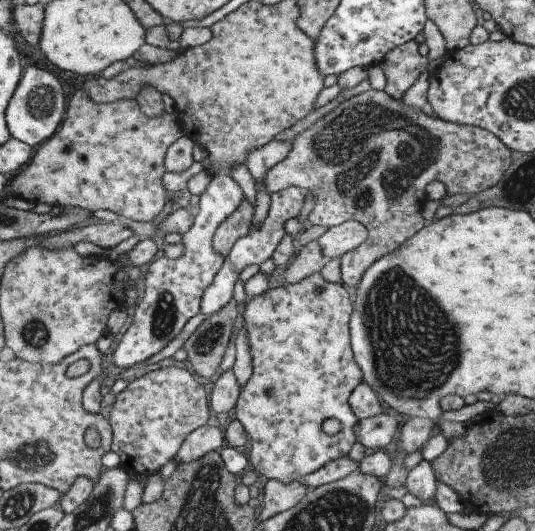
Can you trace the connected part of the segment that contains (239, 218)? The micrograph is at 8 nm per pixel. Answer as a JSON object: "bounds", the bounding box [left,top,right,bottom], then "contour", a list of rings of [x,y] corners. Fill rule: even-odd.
{"bounds":[211,198,253,255],"contour":[[[244,198],[239,207],[236,208],[221,224],[215,229],[211,239],[212,248],[221,255],[231,250],[233,243],[242,235],[250,231],[250,220],[253,216],[251,204]]]}

